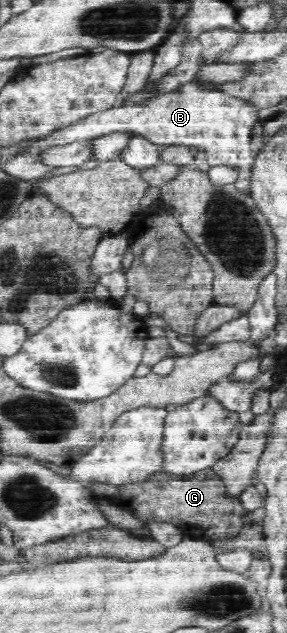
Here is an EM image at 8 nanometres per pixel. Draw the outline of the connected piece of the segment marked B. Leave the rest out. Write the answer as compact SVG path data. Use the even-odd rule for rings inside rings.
M195 82L180 86L174 92L168 92L158 98L139 105L120 105L100 111L52 133L37 144L33 154L44 151L46 146L64 144L64 142L88 141L98 135L113 132L141 134L155 145L182 145L196 147L204 152L210 167L215 165L234 165L241 169L241 178L250 178L252 156L250 141L253 125L259 122L257 110L250 108L244 101L238 101L226 94L198 90Z

